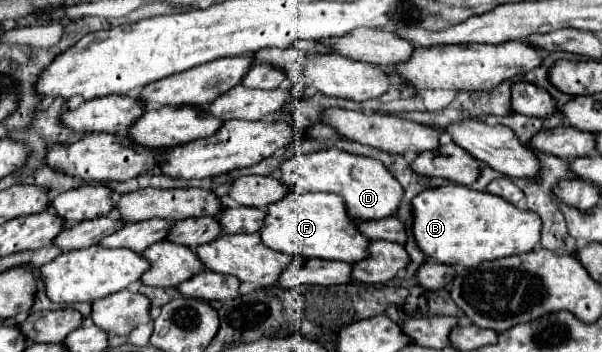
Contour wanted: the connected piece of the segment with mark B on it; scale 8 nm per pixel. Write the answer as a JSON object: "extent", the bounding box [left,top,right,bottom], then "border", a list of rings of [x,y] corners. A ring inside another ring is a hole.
{"extent":[412,184,540,268],"border":[[[460,184],[420,192],[412,200],[412,214],[412,234],[418,248],[428,258],[448,266],[474,268],[486,260],[532,252],[540,244],[540,218],[534,212],[520,210],[490,192],[476,192]]]}

